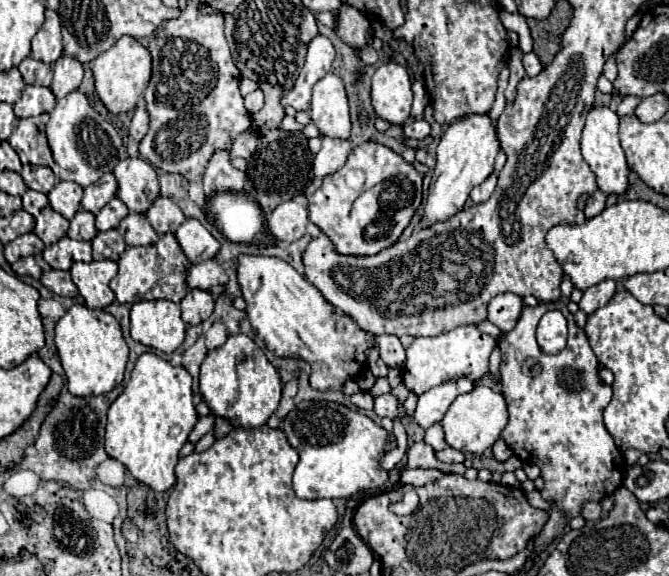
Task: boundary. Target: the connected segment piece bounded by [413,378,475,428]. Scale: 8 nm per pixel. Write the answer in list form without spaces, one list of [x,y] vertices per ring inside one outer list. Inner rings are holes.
[[[469,378],[449,380],[449,382],[441,384],[441,386],[431,388],[429,392],[425,392],[425,394],[419,396],[413,420],[419,426],[423,426],[423,428],[433,426],[435,422],[439,422],[445,416],[445,412],[449,410],[449,406],[453,404],[453,400],[457,396],[471,392],[473,388],[475,388],[475,382],[469,380]]]

